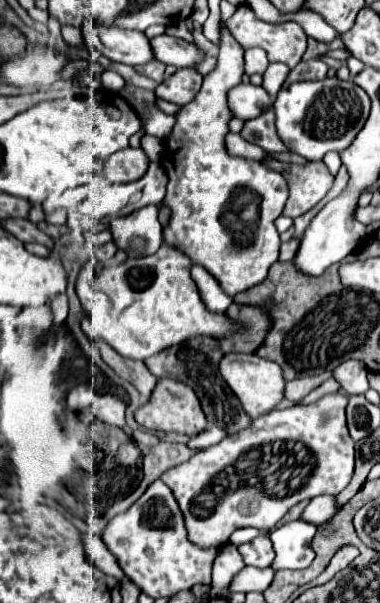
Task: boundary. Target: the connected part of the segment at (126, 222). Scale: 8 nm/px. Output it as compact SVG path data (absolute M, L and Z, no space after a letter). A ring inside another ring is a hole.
M148 205L140 211L134 211L132 215L116 217L112 219L110 229L120 249L130 253L130 241L138 237L144 239L144 255L152 255L162 241L162 225L158 225L158 205Z

